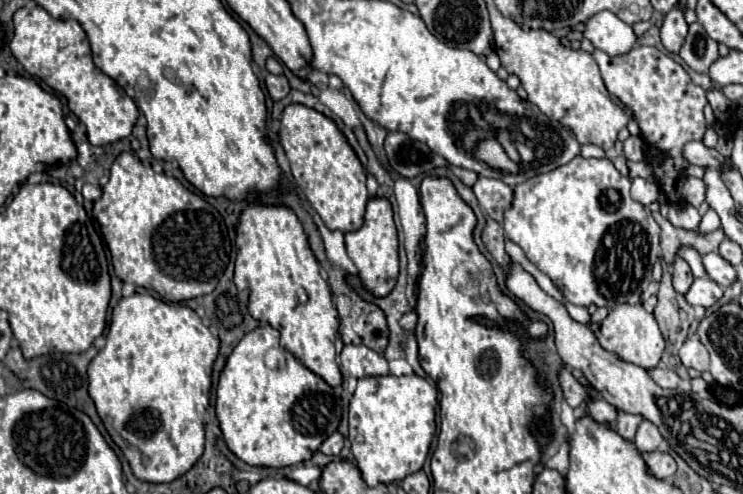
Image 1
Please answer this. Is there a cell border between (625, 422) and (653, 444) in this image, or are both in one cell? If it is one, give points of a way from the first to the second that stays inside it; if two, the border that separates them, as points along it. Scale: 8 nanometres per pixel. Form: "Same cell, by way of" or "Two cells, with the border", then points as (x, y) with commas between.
Two cells, with the border (633, 442), (637, 429), (639, 428), (641, 421), (644, 420)

